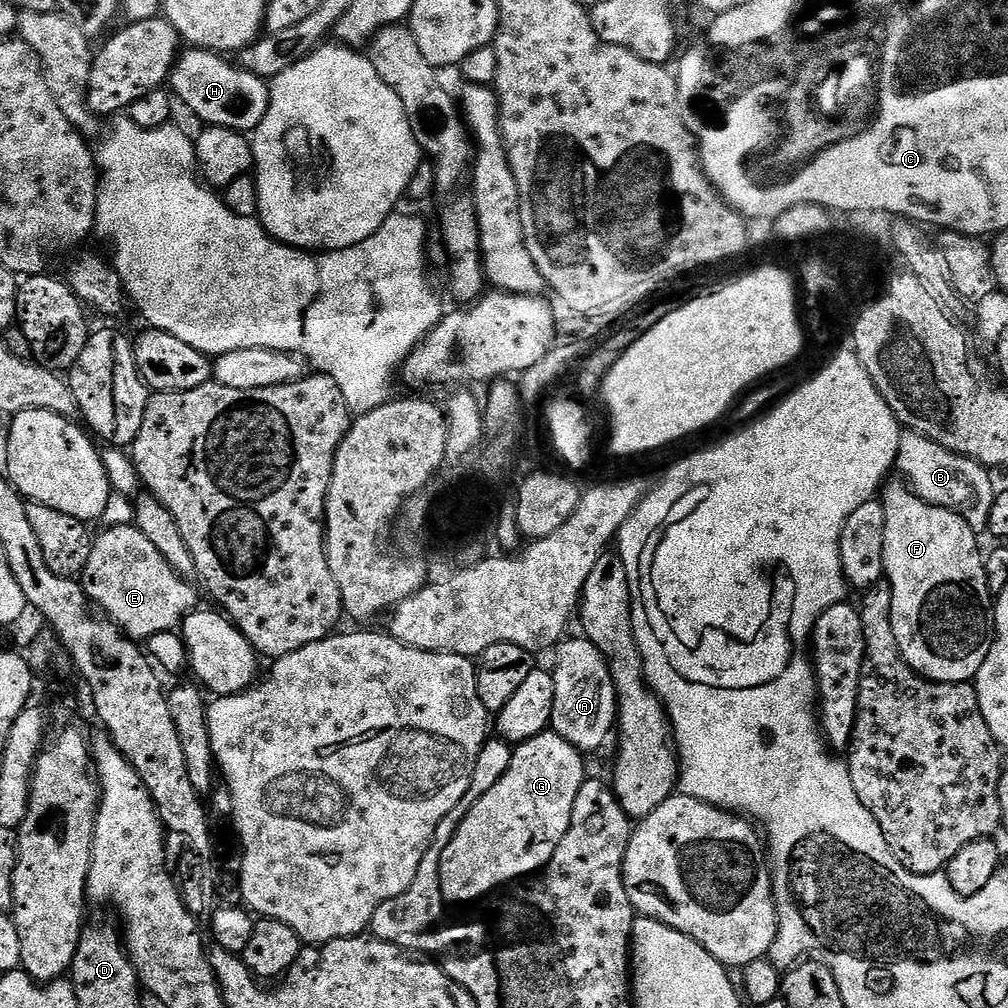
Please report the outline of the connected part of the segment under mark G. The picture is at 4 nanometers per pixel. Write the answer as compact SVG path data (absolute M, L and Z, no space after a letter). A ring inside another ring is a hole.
M551 730L539 732L534 738L515 745L506 774L502 774L490 791L474 802L470 814L466 814L458 830L454 830L450 846L442 850L440 885L449 905L472 904L480 899L483 901L497 890L544 870L554 858L562 838L566 838L566 830L570 830L574 798L578 798L578 790L586 779L583 759L585 757L580 749Z

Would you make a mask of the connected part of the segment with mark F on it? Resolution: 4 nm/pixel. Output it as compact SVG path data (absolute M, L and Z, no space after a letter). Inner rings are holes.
M903 483L891 484L883 489L882 503L886 510L884 571L886 583L892 590L894 638L904 661L924 679L934 680L938 684L975 681L978 670L982 670L982 662L986 662L986 654L990 654L992 643L996 640L994 592L991 592L993 589L982 552L980 556L977 533L973 532L960 513L928 504Z

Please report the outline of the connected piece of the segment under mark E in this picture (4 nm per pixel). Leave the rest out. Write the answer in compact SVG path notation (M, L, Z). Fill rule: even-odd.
M134 526L108 528L101 536L97 535L93 539L90 562L86 562L84 567L82 583L93 605L107 619L116 623L125 636L131 636L137 642L147 642L152 636L163 632L176 632L197 607L196 592L188 585L191 583L170 567L166 558L162 558L162 554L158 554L157 548L151 544L150 538L146 538L146 534Z

